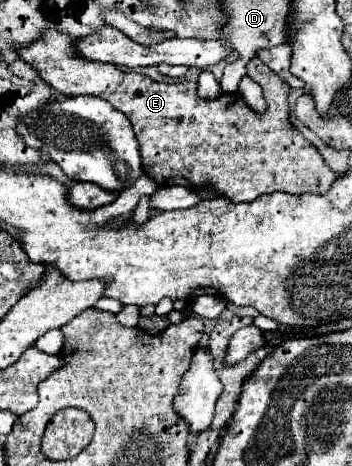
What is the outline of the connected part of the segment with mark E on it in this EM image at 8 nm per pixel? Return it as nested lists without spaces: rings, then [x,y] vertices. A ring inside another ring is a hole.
[[[44,30],[36,42],[16,48],[16,52],[26,64],[30,64],[40,74],[44,82],[48,82],[60,92],[60,98],[88,94],[88,96],[102,98],[110,102],[116,110],[120,110],[134,128],[144,174],[148,174],[160,186],[182,184],[186,188],[202,188],[210,184],[216,188],[220,196],[226,196],[232,202],[252,202],[260,194],[270,194],[276,190],[284,190],[288,194],[306,194],[306,192],[324,194],[332,186],[336,172],[332,172],[322,160],[322,156],[316,152],[316,148],[308,144],[302,138],[302,134],[290,126],[288,122],[290,90],[286,90],[282,82],[278,82],[278,78],[270,74],[270,68],[266,68],[266,78],[258,78],[264,80],[260,84],[264,84],[264,98],[268,102],[268,112],[254,114],[246,106],[240,94],[222,94],[220,98],[214,100],[202,100],[196,94],[194,82],[168,82],[168,84],[154,82],[148,76],[136,72],[124,72],[118,66],[80,60],[72,48],[74,48],[72,36],[58,30]]]

